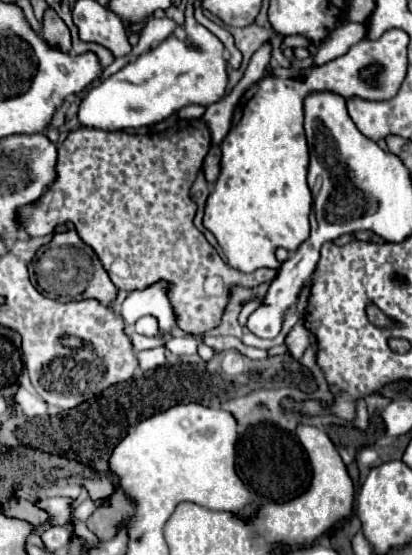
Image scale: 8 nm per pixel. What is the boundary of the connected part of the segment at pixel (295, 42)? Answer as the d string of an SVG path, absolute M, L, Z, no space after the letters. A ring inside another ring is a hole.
M300 35L284 36L281 45L283 50L286 48L295 48L295 47L307 48L309 46L314 46L314 45L307 38Z

